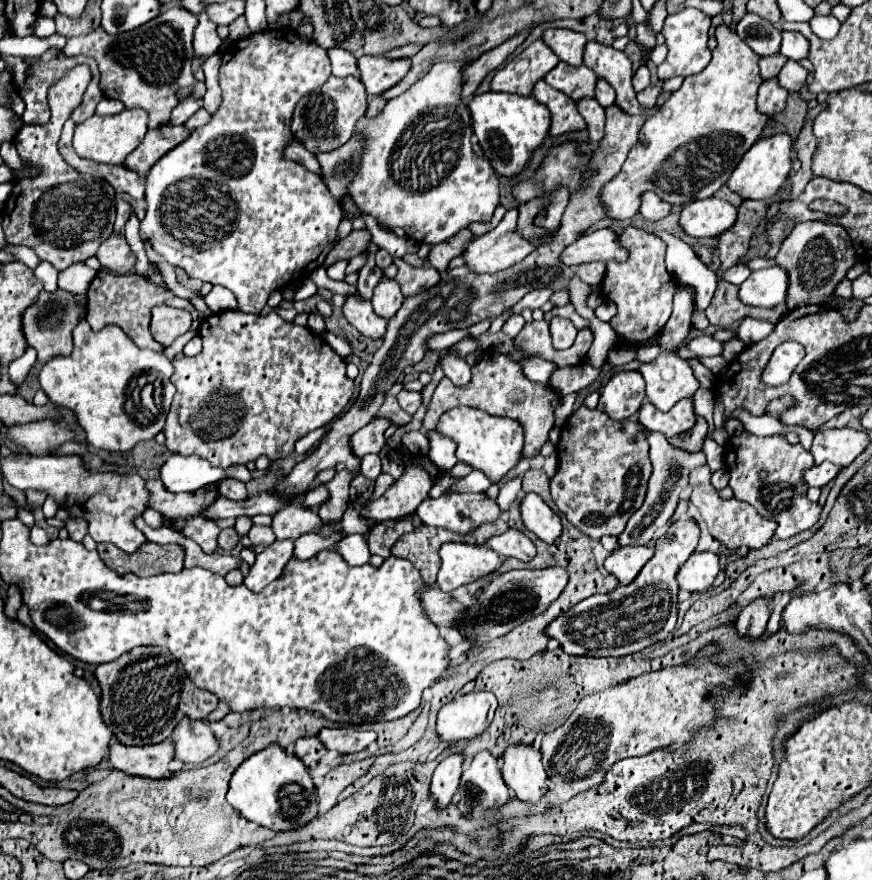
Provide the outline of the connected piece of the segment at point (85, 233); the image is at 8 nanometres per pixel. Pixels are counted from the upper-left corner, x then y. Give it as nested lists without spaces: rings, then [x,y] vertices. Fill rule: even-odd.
[[[76,66],[74,70],[70,70],[62,78],[62,84],[50,88],[50,122],[24,124],[14,136],[14,146],[20,158],[28,166],[38,168],[40,174],[18,178],[14,182],[14,190],[6,200],[6,208],[2,210],[2,228],[6,234],[6,242],[32,248],[38,258],[48,260],[56,270],[64,270],[72,262],[96,256],[100,244],[110,238],[112,224],[116,218],[114,188],[106,184],[106,180],[94,178],[94,194],[84,192],[82,176],[74,168],[70,168],[58,152],[58,138],[62,126],[70,118],[74,108],[78,108],[78,104],[82,102],[88,82],[90,70],[86,66]]]

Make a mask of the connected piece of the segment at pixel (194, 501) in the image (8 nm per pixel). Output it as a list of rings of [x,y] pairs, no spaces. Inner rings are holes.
[[[148,480],[146,488],[150,490],[150,508],[158,510],[170,520],[186,520],[198,514],[204,514],[218,498],[214,484],[206,484],[194,492],[170,492],[162,480]]]

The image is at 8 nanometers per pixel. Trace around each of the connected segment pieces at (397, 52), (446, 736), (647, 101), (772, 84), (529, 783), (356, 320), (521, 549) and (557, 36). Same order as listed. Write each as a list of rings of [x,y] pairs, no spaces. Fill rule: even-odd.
[[[408,44],[408,46],[400,46],[400,48],[394,48],[390,52],[386,52],[384,56],[388,58],[412,58],[422,46],[420,44]]]
[[[468,692],[448,704],[438,712],[438,734],[442,742],[452,744],[462,738],[474,738],[484,732],[496,710],[496,696],[492,692]]]
[[[658,80],[656,84],[650,84],[650,86],[648,86],[648,88],[644,88],[642,92],[638,92],[637,100],[640,100],[640,104],[642,104],[642,106],[646,106],[646,108],[654,106],[654,104],[656,104],[658,94],[662,92],[662,84],[664,84],[664,80]]]
[[[770,78],[770,80],[764,80],[760,90],[758,90],[758,110],[768,114],[768,116],[774,116],[776,112],[780,112],[786,104],[786,88],[782,88],[778,84],[778,78]]]
[[[512,744],[504,752],[502,776],[512,794],[536,804],[546,792],[546,770],[540,762],[540,750],[530,744]]]
[[[348,294],[342,306],[344,318],[364,336],[382,338],[386,332],[386,320],[382,320],[374,310],[370,300],[362,300],[358,294]]]
[[[508,528],[504,534],[498,534],[498,536],[492,536],[488,542],[486,542],[494,552],[498,552],[500,556],[508,558],[508,556],[514,556],[518,560],[532,560],[534,554],[536,554],[536,548],[534,544],[530,542],[530,538],[526,534],[522,534],[520,530],[516,528]]]
[[[548,28],[548,30],[544,30],[542,40],[566,64],[572,64],[572,66],[582,64],[582,50],[586,44],[586,36],[582,32],[574,32],[574,30],[566,30],[566,28]]]

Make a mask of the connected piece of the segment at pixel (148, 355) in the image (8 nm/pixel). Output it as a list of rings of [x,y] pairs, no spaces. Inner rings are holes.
[[[86,318],[74,328],[74,350],[70,356],[54,356],[50,362],[46,362],[40,370],[40,386],[54,402],[56,406],[66,406],[76,412],[76,418],[86,432],[88,444],[94,448],[104,450],[130,450],[140,440],[154,438],[166,422],[168,404],[174,397],[174,385],[170,382],[172,376],[172,364],[170,360],[152,350],[138,348],[124,332],[122,328],[116,328],[110,324],[108,328],[102,328],[94,332]],[[140,372],[156,372],[160,376],[160,390],[154,398],[156,410],[146,410],[142,406],[142,418],[144,422],[136,420],[134,416],[126,414],[126,388],[130,380]]]

